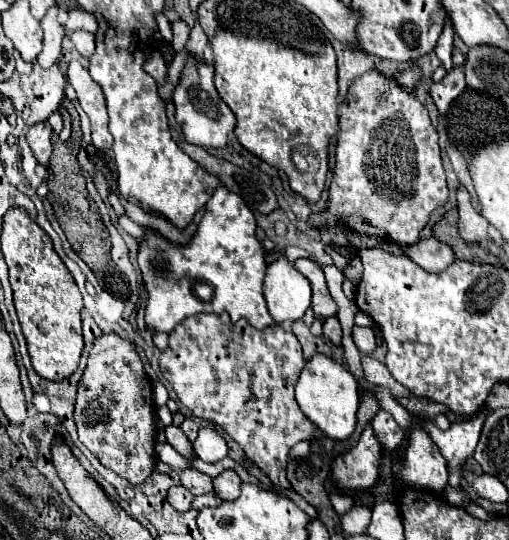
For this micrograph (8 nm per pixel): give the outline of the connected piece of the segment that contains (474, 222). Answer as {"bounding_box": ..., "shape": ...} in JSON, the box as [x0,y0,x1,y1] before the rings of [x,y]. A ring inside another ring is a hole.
{"bounding_box":[458,186,488,242],"shape":[[[464,186],[458,190],[458,232],[466,242],[482,242],[488,238],[488,220],[472,206],[470,194]]]}

